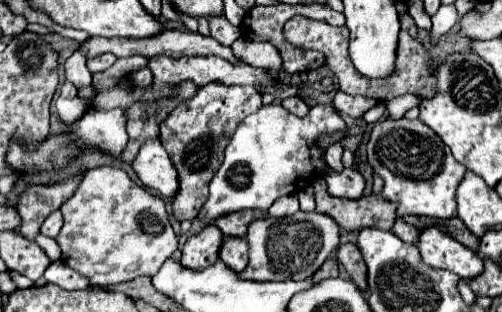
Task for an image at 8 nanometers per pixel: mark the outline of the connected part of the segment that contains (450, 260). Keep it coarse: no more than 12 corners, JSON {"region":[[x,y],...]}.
{"region":[[438,227],[420,231],[424,263],[462,279],[482,273],[484,261]]}

